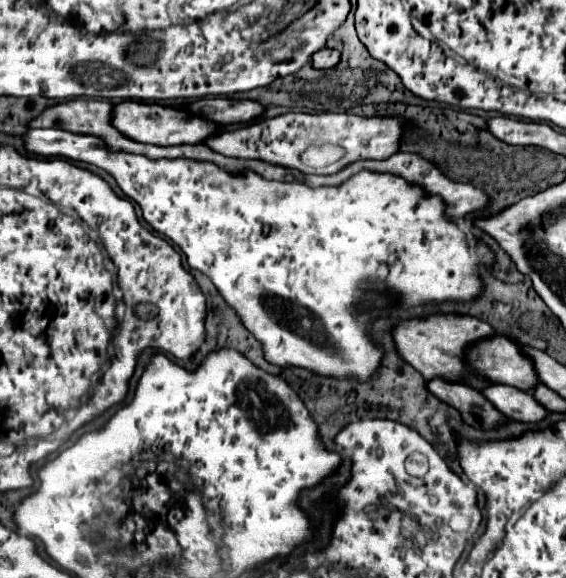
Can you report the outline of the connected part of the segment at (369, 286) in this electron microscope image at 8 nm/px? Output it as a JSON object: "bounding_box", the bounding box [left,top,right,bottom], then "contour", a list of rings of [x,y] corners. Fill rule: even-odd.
{"bounding_box":[25,129,495,381],"contour":[[[31,129],[25,135],[25,147],[29,153],[35,155],[43,155],[43,157],[67,157],[73,161],[83,161],[95,167],[105,169],[107,173],[111,173],[115,177],[115,181],[119,183],[119,187],[123,189],[123,193],[133,199],[141,211],[143,211],[143,219],[163,237],[167,237],[169,241],[173,241],[175,245],[179,245],[179,249],[185,253],[187,263],[191,269],[201,271],[203,275],[207,275],[213,285],[217,287],[217,291],[221,293],[221,297],[237,311],[237,317],[241,319],[241,323],[245,325],[245,329],[257,337],[257,341],[261,343],[263,355],[269,363],[279,365],[279,367],[299,367],[299,369],[307,369],[311,373],[317,375],[325,375],[325,377],[333,377],[333,379],[353,379],[353,381],[369,381],[375,373],[377,367],[381,367],[381,359],[385,355],[385,349],[375,345],[369,337],[369,321],[378,316],[372,317],[368,314],[357,315],[359,304],[367,290],[380,291],[384,289],[385,282],[399,291],[401,300],[397,303],[406,309],[411,306],[429,305],[429,303],[445,303],[445,301],[473,301],[483,293],[483,279],[481,279],[481,271],[483,275],[487,275],[487,269],[495,265],[495,253],[483,243],[477,241],[471,249],[467,235],[459,229],[459,225],[447,217],[445,213],[445,201],[439,195],[427,195],[425,191],[421,191],[421,187],[413,187],[411,183],[405,183],[405,179],[401,179],[399,175],[389,175],[389,173],[373,173],[373,171],[359,171],[357,175],[353,175],[351,179],[347,179],[345,183],[337,185],[337,187],[307,187],[301,183],[279,183],[279,181],[267,181],[261,175],[245,169],[241,173],[229,173],[221,167],[217,167],[211,161],[195,161],[195,159],[149,159],[145,155],[135,155],[135,153],[125,153],[125,151],[109,151],[105,149],[105,143],[95,137],[95,135],[77,135],[77,133],[69,133],[69,131],[61,131],[61,129]],[[377,251],[387,251],[380,257],[375,257]],[[376,260],[382,264],[394,264],[393,267],[385,267],[384,272],[382,266],[376,270]]]}

